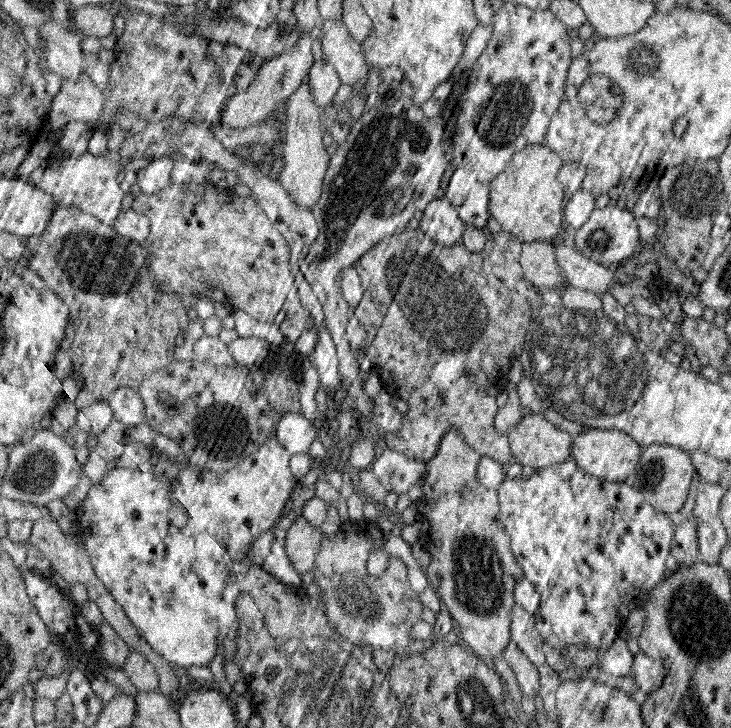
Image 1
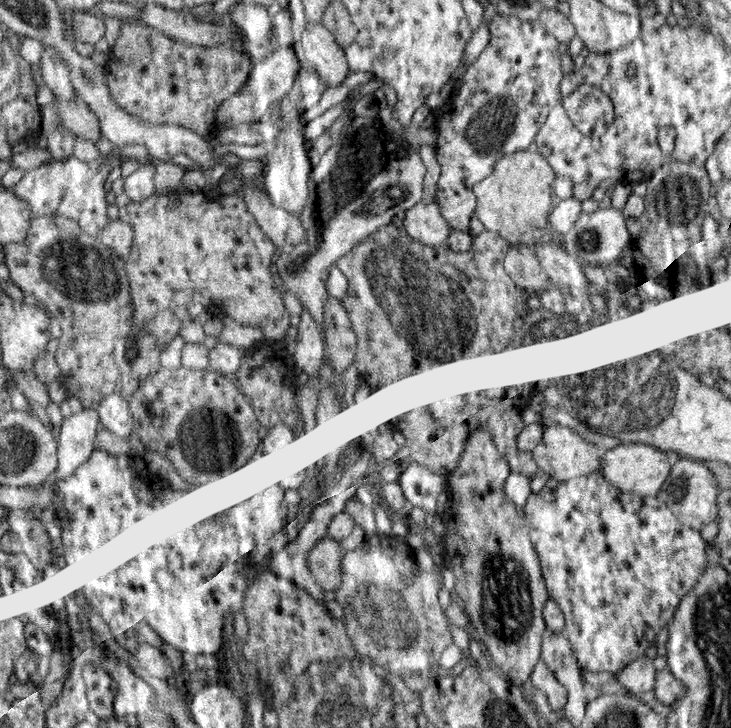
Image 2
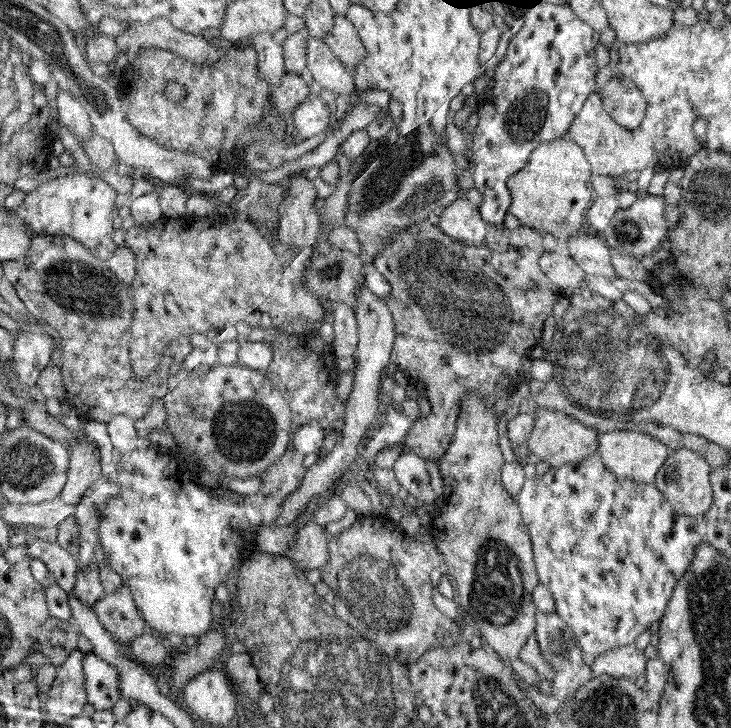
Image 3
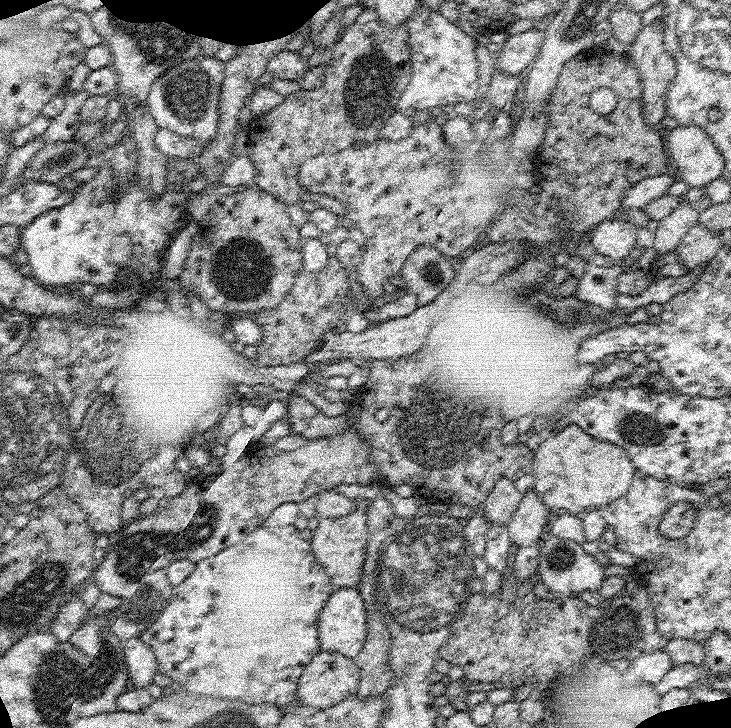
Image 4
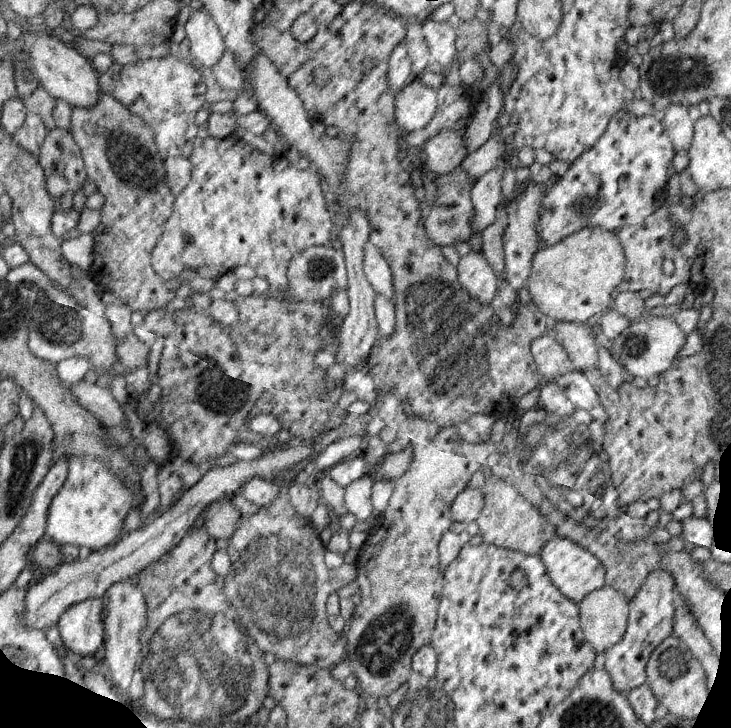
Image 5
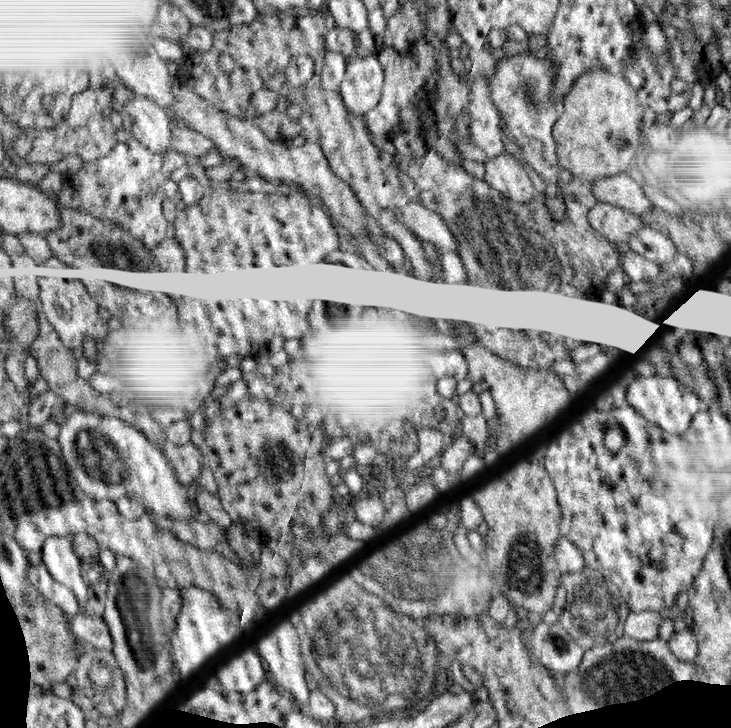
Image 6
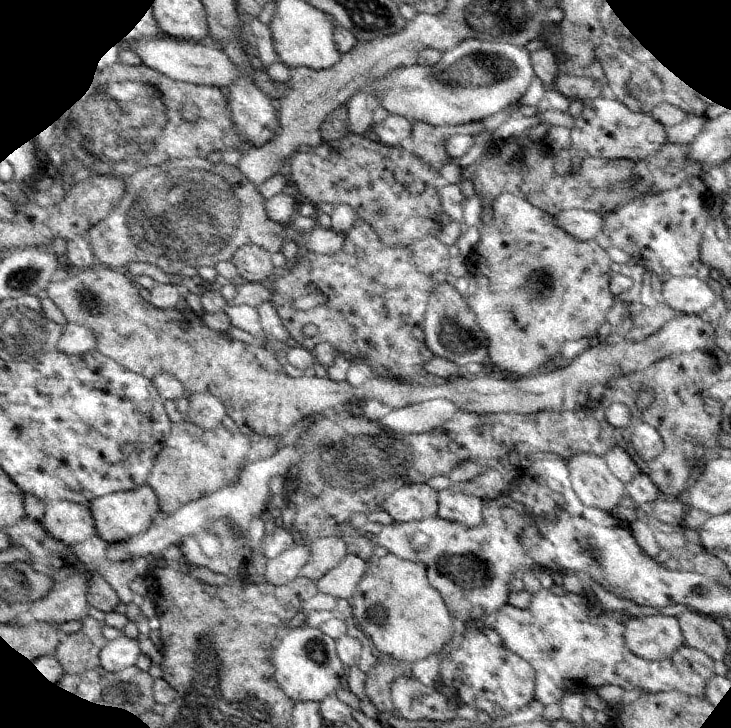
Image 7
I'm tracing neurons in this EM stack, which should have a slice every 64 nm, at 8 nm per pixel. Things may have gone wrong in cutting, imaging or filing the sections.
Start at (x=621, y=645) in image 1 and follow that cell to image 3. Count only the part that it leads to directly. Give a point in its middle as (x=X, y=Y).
(x=628, y=662)

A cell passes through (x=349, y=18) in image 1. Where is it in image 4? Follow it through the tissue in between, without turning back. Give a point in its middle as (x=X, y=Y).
(x=698, y=248)

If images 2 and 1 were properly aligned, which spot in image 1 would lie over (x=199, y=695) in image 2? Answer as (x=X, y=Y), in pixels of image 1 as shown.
(x=187, y=705)

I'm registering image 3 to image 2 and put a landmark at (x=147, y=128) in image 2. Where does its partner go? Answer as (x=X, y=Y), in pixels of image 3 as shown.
(x=155, y=150)

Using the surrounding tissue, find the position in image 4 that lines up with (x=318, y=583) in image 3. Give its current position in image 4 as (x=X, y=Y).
(x=114, y=382)

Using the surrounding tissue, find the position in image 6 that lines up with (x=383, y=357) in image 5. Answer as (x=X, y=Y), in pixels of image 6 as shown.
(x=458, y=328)

